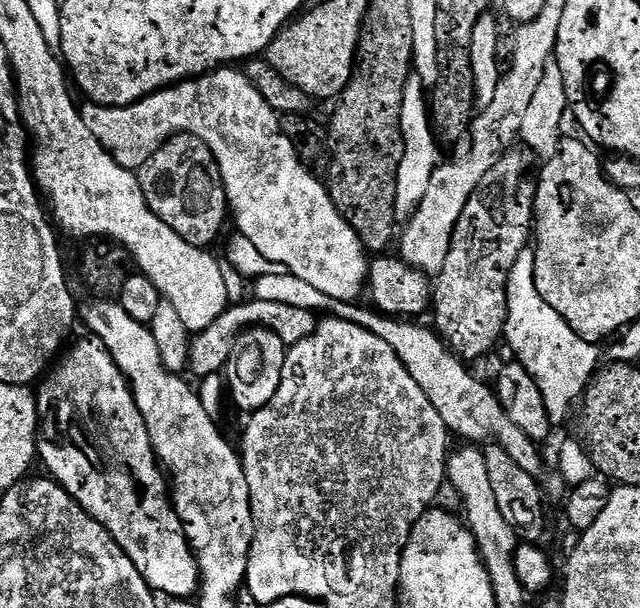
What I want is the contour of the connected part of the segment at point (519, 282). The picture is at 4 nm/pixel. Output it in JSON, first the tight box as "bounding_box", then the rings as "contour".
{"bounding_box":[505,247,598,422],"contour":[[[527,247],[519,255],[515,267],[509,273],[509,320],[505,323],[507,345],[513,348],[516,360],[533,376],[539,391],[543,395],[543,403],[547,407],[550,422],[561,421],[569,412],[574,412],[575,402],[584,394],[588,384],[598,372],[598,346],[591,341],[585,341],[552,307],[546,303],[535,287],[535,252]]]}

